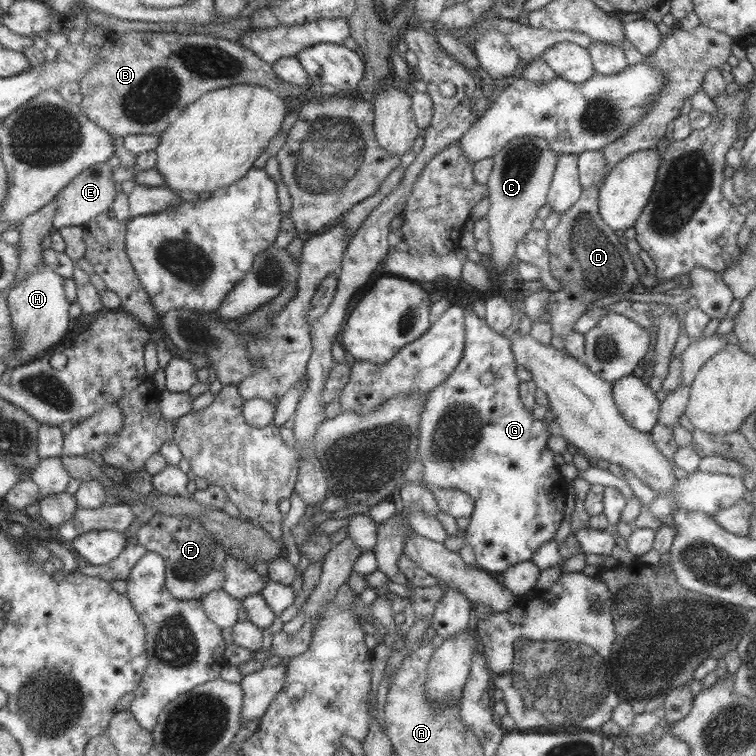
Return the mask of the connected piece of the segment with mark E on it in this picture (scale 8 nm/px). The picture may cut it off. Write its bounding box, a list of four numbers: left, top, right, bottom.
[51,162,117,230]

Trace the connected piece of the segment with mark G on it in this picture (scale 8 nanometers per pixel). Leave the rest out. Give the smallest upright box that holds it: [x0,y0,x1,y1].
[417,306,567,573]

